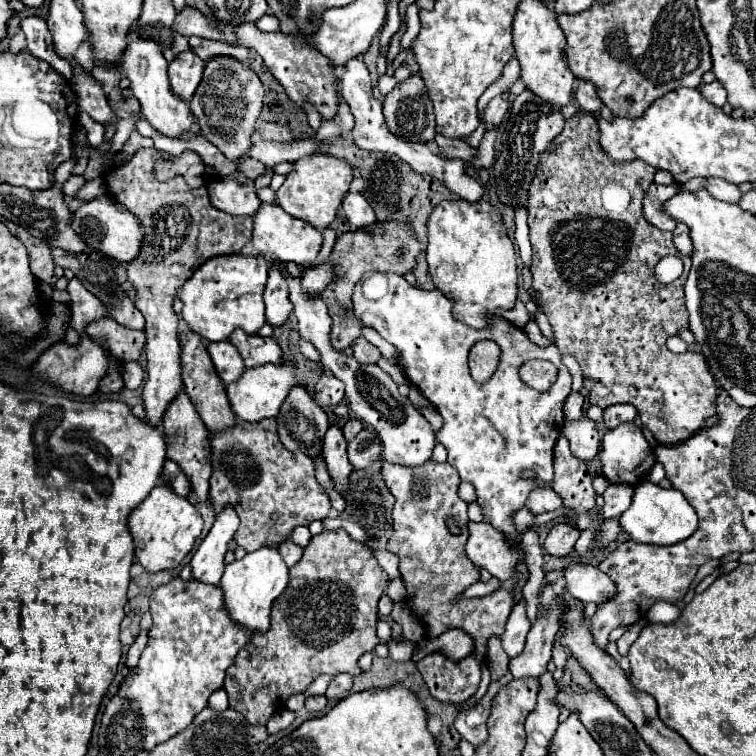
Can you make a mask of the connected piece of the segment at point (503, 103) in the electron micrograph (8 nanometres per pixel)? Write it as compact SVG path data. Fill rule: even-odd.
M500 94L491 100L484 112L486 132L501 124L506 112L508 112L508 94Z

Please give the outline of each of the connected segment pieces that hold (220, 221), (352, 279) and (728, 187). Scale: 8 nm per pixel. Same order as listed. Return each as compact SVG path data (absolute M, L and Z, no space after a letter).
M142 148L134 154L134 158L122 166L122 168L112 168L106 174L106 184L110 194L122 204L126 206L144 226L144 242L142 242L142 250L140 256L130 262L128 268L128 280L132 282L132 286L136 288L136 308L142 312L142 316L146 318L146 358L148 358L148 380L144 384L144 410L146 410L146 422L150 422L150 426L160 426L162 422L162 414L166 412L166 406L170 406L170 402L182 392L182 376L180 376L180 342L178 342L178 316L172 310L172 302L178 296L178 290L184 286L184 282L194 274L194 270L198 266L202 266L208 258L214 256L228 256L228 254L238 254L252 238L252 216L230 216L226 212L216 210L210 204L208 192L206 188L196 188L192 190L186 182L184 176L176 176L168 182L158 182L154 178L154 164L158 158L158 150L156 148Z
M388 222L388 224L378 224L374 228L374 232L364 232L364 230L356 230L356 232L346 232L342 236L338 236L328 260L334 266L334 282L330 282L330 286L326 286L326 290L322 290L320 298L326 302L328 306L328 314L332 316L332 332L330 332L330 344L334 344L334 350L344 350L348 348L354 338L358 338L362 334L362 322L354 316L352 312L352 290L358 282L358 278L362 278L366 272L394 272L394 274L406 274L412 272L416 256L422 252L420 242L414 238L412 230L408 226L404 226L402 222Z
M706 178L704 190L708 190L714 198L724 200L724 202L738 202L740 200L740 190L738 186L722 180L722 178Z

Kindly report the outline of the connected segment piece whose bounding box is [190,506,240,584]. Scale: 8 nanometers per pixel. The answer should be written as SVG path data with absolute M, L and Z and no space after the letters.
M224 508L222 514L216 516L216 522L208 536L202 540L200 548L194 552L190 566L192 578L202 584L218 584L224 574L224 554L228 550L228 542L234 538L238 530L238 516L234 508Z

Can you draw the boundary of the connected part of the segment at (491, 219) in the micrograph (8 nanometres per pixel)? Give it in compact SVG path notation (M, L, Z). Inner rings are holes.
M484 194L478 202L450 200L438 204L428 222L426 262L434 286L454 302L454 318L470 328L488 328L490 318L512 310L518 296L518 272L514 244L502 222L502 214Z

